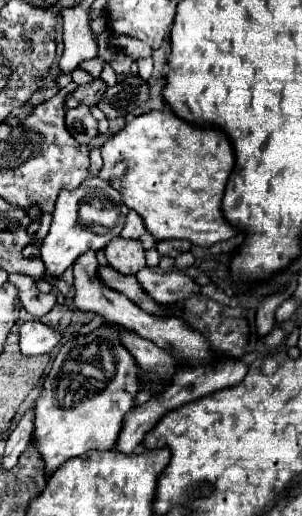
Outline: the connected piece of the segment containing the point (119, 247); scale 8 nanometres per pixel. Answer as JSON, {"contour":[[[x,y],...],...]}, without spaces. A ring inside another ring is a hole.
{"contour":[[[115,237],[105,247],[109,265],[121,275],[135,275],[145,267],[145,249],[139,241]]]}

